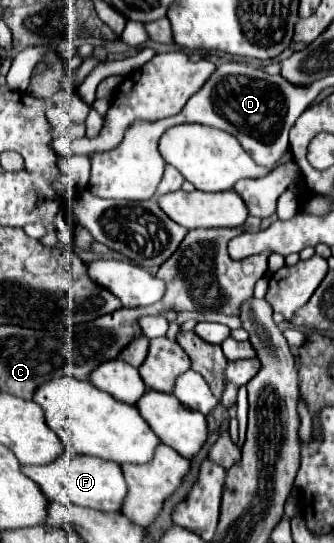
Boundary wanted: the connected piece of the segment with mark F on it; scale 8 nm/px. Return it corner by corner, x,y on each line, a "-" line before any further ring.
64,453
56,463
48,465
26,465
22,467
24,475
28,475
32,481
40,485
48,501
58,501
64,505
80,505
104,513
116,513
122,511
128,485
124,483
124,475
120,471
118,463
104,461
98,457
88,457
88,455
76,455
74,459
70,453

